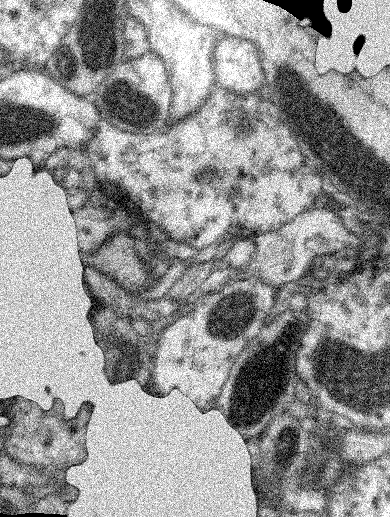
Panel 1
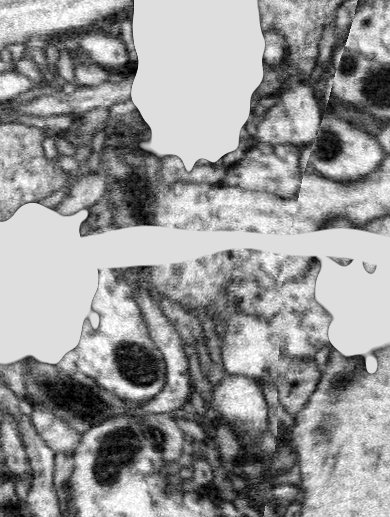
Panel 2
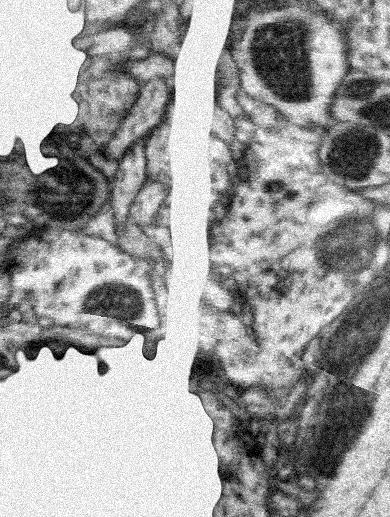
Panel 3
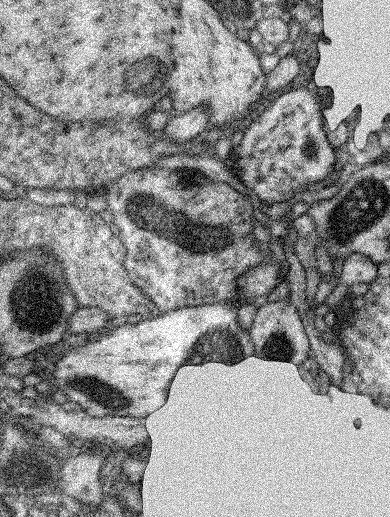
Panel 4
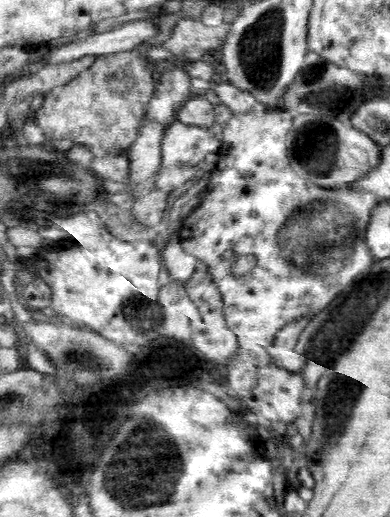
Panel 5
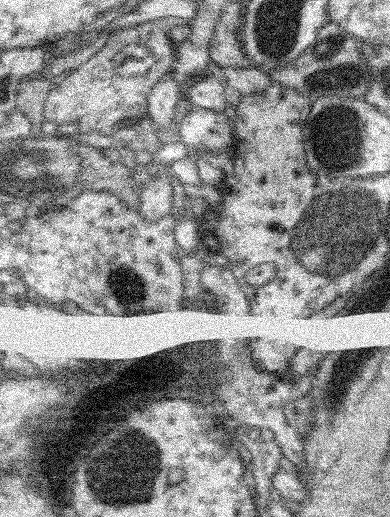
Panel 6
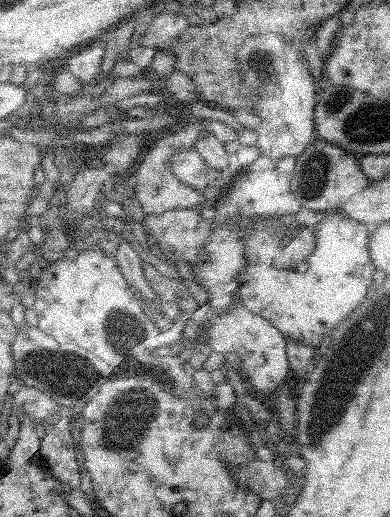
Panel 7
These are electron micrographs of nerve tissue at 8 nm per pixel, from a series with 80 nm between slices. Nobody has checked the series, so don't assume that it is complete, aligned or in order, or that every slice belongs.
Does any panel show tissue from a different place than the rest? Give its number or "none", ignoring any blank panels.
4

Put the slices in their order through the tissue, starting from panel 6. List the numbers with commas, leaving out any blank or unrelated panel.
6, 5, 3, 1, 7, 2

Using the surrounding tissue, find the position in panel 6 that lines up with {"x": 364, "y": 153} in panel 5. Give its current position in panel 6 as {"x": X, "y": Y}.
{"x": 381, "y": 141}

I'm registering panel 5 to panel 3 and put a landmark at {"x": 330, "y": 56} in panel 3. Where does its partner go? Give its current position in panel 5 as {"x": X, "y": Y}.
{"x": 295, "y": 46}

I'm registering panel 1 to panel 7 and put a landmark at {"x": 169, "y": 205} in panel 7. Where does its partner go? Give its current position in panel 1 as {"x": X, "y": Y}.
{"x": 127, "y": 254}

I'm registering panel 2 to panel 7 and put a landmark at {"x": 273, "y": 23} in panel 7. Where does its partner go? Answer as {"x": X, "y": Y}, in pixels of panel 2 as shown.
{"x": 278, "y": 10}

